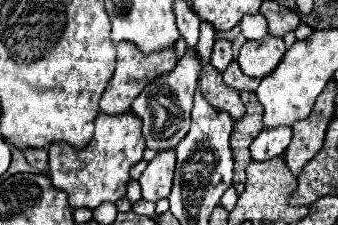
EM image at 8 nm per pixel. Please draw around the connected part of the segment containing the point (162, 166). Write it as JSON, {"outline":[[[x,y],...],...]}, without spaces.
{"outline":[[[164,150],[154,156],[154,160],[148,162],[146,170],[140,176],[142,186],[142,198],[156,202],[160,198],[168,198],[172,188],[172,176],[174,176],[174,164],[176,164],[176,152]]]}

